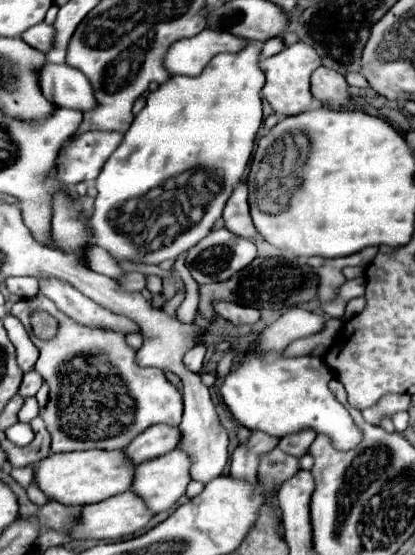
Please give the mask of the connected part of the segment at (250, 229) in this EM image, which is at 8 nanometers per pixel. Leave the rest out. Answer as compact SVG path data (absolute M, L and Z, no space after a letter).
M240 185L234 189L234 193L230 195L226 207L224 207L224 227L240 237L246 237L246 239L254 239L256 235L256 227L250 219L250 209L248 209L248 191L246 191L246 185Z

